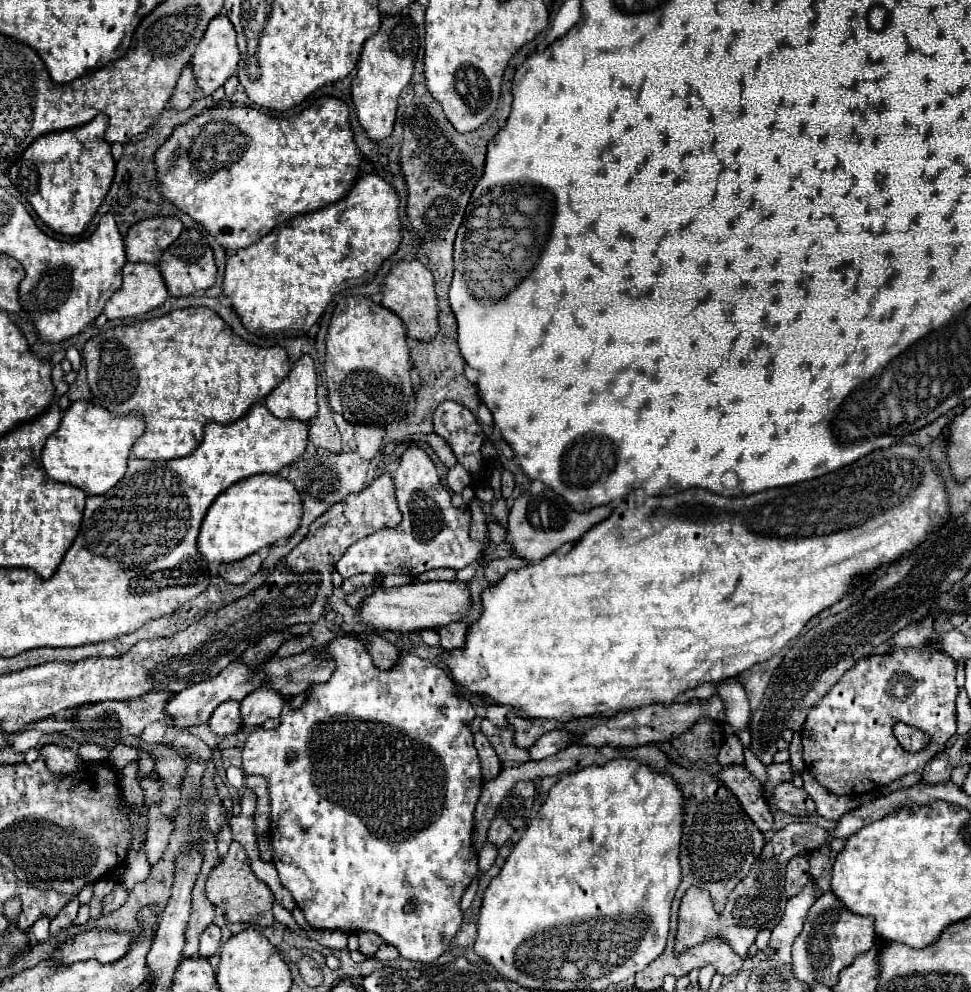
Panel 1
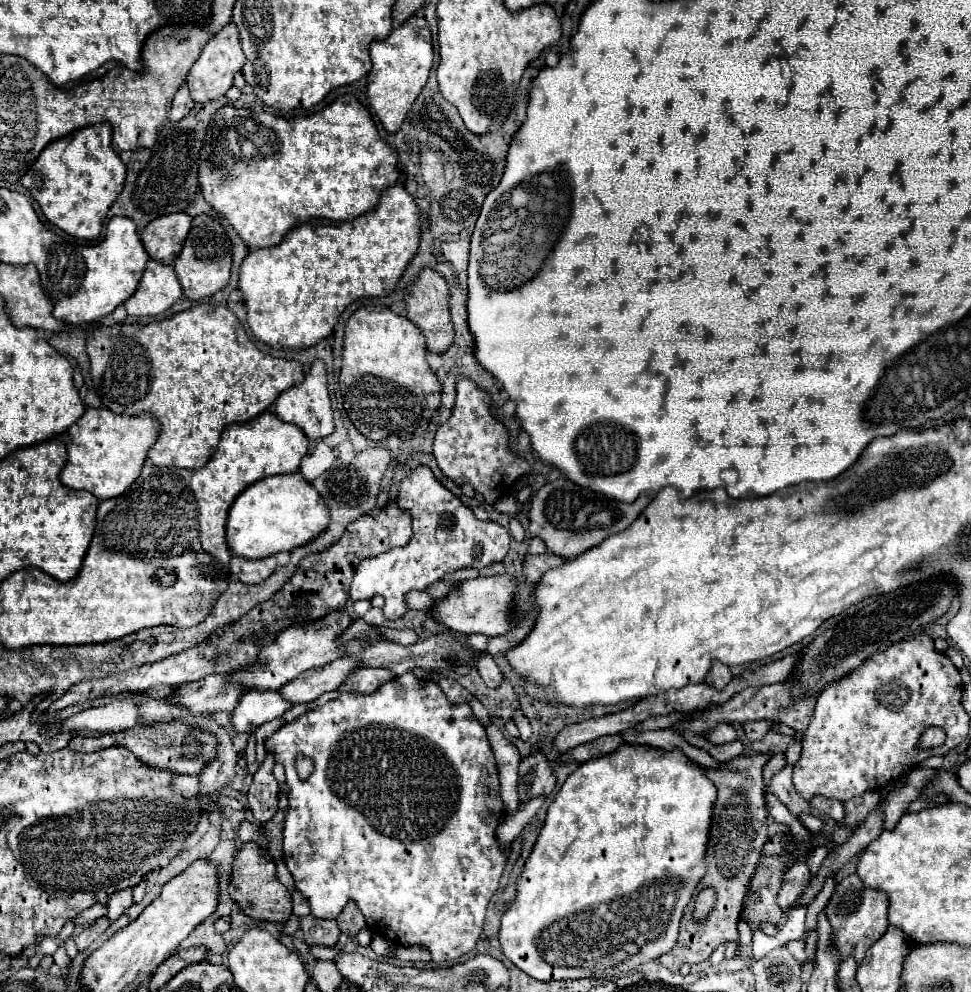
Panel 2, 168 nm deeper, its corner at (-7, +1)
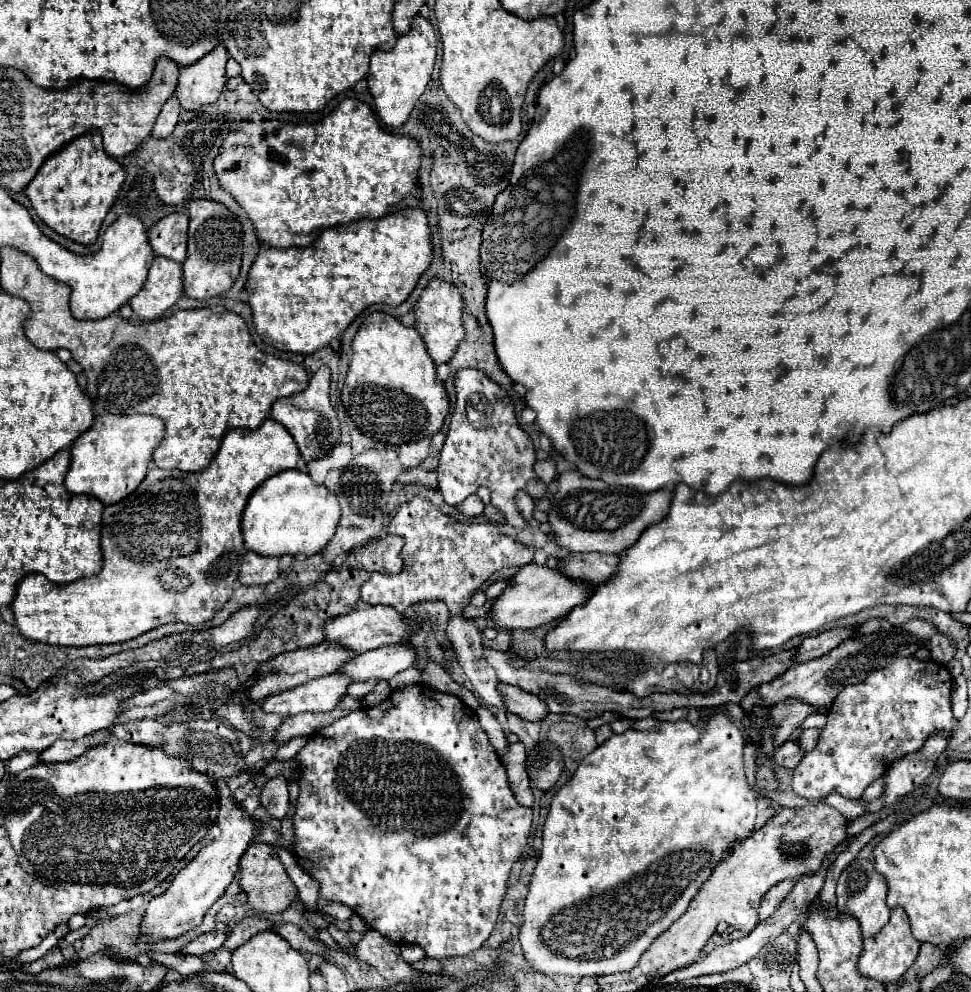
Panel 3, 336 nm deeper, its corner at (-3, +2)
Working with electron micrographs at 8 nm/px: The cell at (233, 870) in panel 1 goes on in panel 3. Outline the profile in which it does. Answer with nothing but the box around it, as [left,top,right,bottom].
[239,844,297,914]

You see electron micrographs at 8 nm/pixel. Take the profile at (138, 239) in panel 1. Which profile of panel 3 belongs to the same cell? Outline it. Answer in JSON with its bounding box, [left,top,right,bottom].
[149,214,187,262]

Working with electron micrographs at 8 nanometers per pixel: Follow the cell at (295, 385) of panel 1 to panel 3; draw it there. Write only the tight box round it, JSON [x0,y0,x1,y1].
[271,366,339,462]

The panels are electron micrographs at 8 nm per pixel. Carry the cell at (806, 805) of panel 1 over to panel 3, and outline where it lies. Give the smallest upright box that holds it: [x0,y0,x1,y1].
[821,794,865,818]

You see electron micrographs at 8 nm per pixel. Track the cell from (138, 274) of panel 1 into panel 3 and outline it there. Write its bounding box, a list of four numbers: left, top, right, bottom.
[129,256,183,320]

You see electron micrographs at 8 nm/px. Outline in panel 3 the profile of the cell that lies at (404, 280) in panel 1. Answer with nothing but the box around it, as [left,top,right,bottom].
[413,278,465,364]

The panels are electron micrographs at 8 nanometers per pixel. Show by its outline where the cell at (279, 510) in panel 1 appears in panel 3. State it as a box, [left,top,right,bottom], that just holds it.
[241,470,339,556]

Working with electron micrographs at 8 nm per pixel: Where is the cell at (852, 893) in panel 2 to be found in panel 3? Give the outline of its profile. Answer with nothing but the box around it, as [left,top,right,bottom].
[837,860,891,938]

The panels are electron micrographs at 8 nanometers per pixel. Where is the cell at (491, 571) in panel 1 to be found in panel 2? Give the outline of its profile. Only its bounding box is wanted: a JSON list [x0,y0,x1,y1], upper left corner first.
[523,553,565,583]

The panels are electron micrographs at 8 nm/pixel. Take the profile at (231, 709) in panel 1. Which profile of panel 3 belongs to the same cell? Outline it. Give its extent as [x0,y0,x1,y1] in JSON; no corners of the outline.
[261,676,349,716]

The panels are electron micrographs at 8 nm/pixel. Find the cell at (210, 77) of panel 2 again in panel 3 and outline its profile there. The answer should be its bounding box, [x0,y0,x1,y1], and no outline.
[175,42,229,110]

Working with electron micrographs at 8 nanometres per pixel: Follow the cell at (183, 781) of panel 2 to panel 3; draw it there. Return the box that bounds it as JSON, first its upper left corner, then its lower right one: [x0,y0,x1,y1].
[137,780,255,944]

